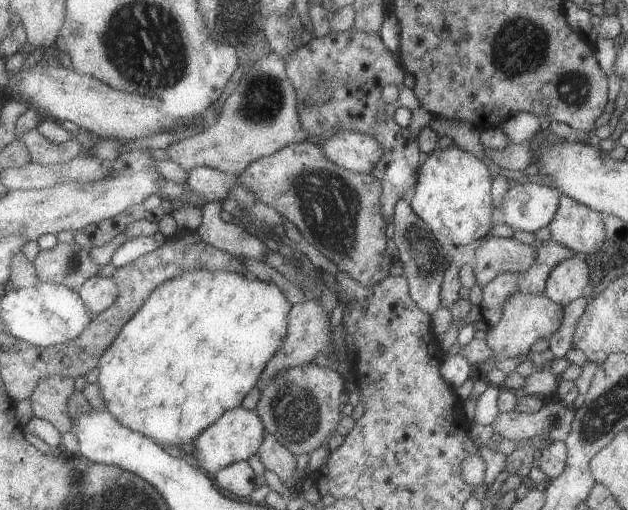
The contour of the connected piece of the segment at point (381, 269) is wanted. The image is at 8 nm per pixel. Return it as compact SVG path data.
M300 142L288 145L281 151L253 162L244 174L238 176L238 183L256 193L259 201L275 208L288 221L295 224L305 237L305 242L318 249L327 259L335 264L341 272L348 273L355 281L365 287L377 286L391 275L391 267L395 259L387 253L387 219L382 204L382 181L373 174L354 172L333 160L324 152L319 144Z

